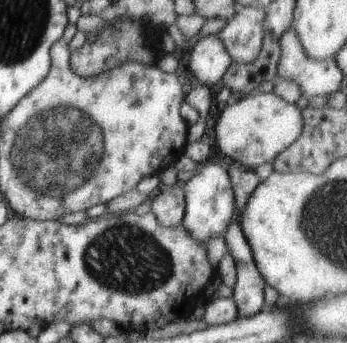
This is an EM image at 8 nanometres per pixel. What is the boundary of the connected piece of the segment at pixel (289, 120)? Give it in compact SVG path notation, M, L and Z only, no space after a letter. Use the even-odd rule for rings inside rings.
M254 92L234 104L226 104L218 114L214 138L218 150L227 156L228 163L236 161L255 170L262 164L274 162L300 136L303 126L302 111L294 103L290 104L274 93Z

